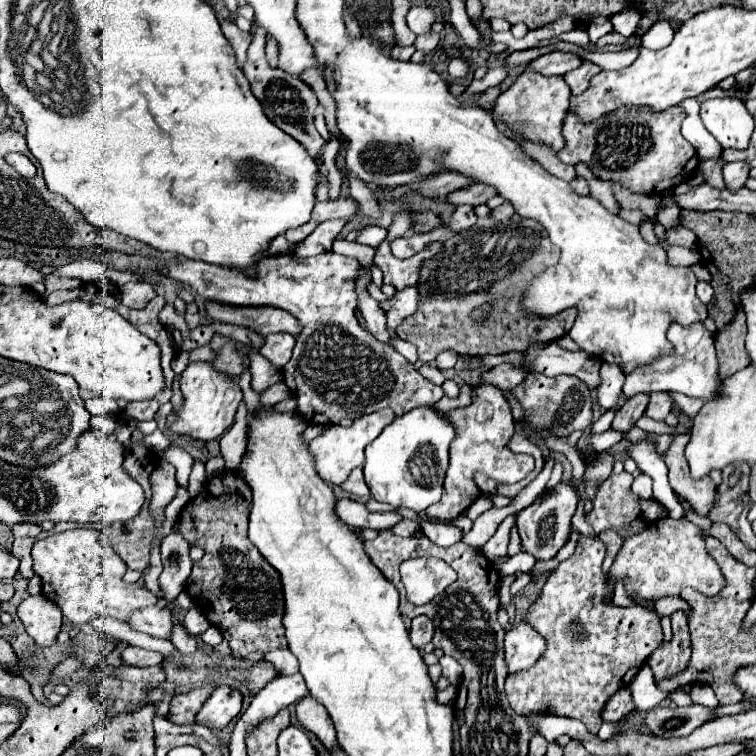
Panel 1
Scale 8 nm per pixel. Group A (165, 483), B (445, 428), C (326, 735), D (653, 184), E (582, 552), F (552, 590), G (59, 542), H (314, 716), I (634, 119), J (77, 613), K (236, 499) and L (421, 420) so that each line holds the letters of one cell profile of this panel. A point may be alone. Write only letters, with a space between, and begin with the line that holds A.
A
B L
C H
D I
E F
G J
K

